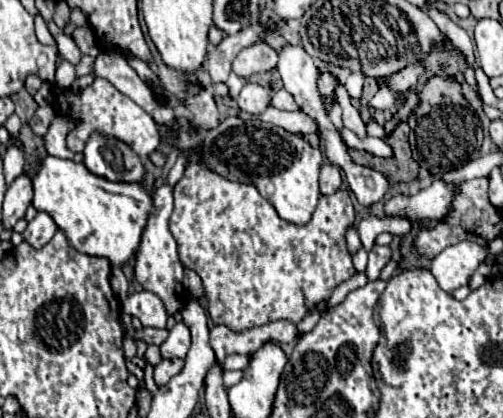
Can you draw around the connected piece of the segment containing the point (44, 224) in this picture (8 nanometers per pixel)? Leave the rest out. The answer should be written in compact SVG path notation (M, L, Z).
M37 213L35 219L29 221L23 237L25 237L25 241L31 247L41 249L45 243L51 241L51 237L55 235L55 231L57 231L57 225L53 223L53 219L49 215L45 215L45 213Z

